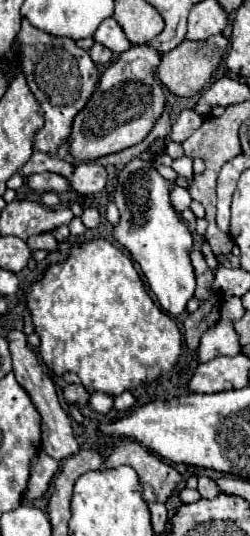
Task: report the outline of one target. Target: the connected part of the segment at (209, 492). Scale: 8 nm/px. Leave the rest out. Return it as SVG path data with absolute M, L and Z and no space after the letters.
M197 476L197 482L199 482L197 492L201 494L201 498L215 498L221 492L219 486L211 478L207 478L207 476Z

